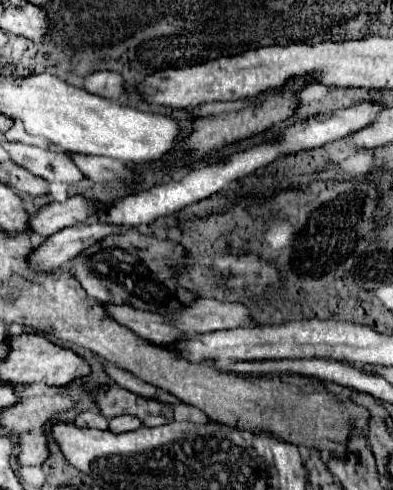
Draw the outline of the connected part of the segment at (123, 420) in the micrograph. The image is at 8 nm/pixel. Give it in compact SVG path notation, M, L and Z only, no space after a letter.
M117 416L109 422L111 432L129 432L129 430L137 430L141 426L143 426L143 422L137 416Z

